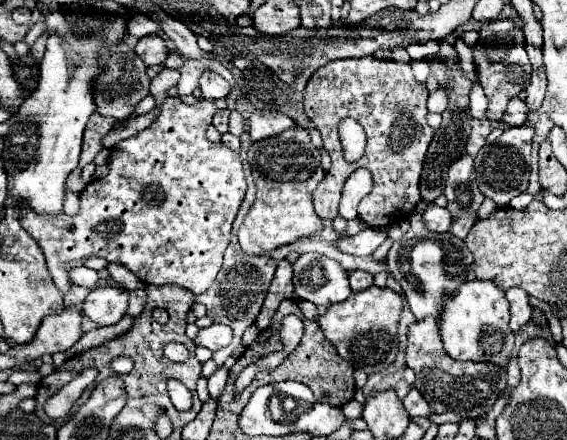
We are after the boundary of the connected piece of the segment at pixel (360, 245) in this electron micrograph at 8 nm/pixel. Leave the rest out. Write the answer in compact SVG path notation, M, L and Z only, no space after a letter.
M367 227L355 237L339 239L337 247L343 253L351 253L351 255L371 255L385 239L387 239L387 227L379 227L379 229Z

